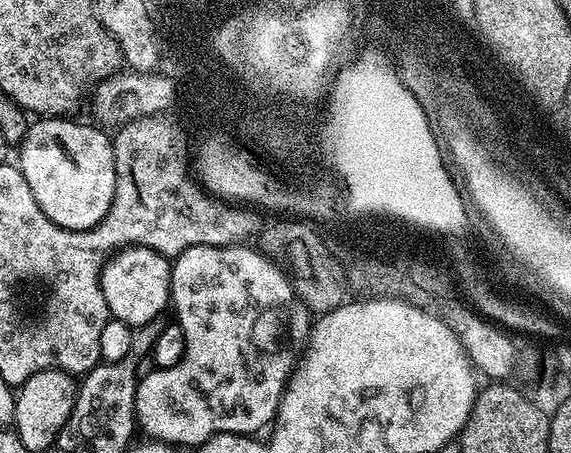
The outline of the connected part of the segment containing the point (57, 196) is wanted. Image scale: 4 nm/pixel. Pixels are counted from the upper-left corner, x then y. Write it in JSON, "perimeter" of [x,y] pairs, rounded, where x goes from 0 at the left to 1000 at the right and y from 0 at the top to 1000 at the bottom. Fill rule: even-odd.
{"perimeter":[[[65,260],[53,272],[44,311],[33,322],[37,336],[33,369],[40,393],[47,393],[47,411],[54,411],[54,428],[61,428],[61,446],[68,446],[68,464],[75,464],[75,472],[82,472],[89,490],[124,508],[152,508],[168,499],[184,479],[198,444],[201,428],[198,313],[189,289],[161,272],[140,274],[135,265],[110,263],[117,260]]]}

